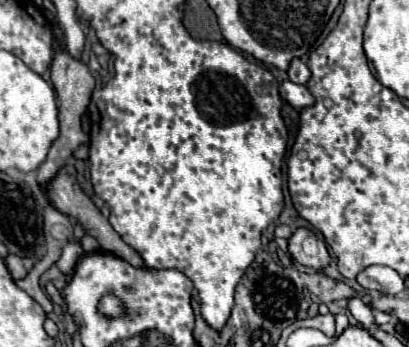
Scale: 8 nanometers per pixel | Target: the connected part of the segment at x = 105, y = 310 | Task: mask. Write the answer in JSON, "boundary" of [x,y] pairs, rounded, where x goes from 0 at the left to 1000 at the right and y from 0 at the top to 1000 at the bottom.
{"boundary":[[[279,844],[264,850],[264,867],[269,873],[240,873],[240,902],[259,919],[279,919],[279,914],[293,914],[303,908],[303,879],[298,879],[298,862],[279,856]]]}

